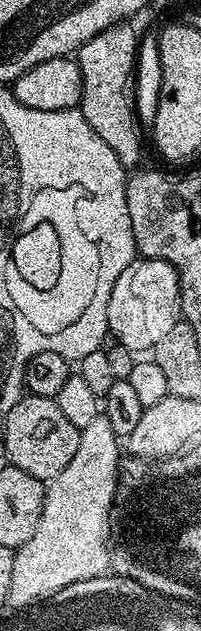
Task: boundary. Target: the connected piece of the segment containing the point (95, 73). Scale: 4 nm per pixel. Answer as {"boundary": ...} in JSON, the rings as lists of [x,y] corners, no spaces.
{"boundary":[[[127,19],[117,25],[98,33],[81,45],[76,54],[76,60],[82,72],[82,104],[80,106],[84,119],[108,147],[120,159],[123,167],[134,167],[142,157],[142,133],[138,123],[138,114],[134,111],[134,71],[138,68],[138,42],[140,32],[134,26],[133,20]]]}

